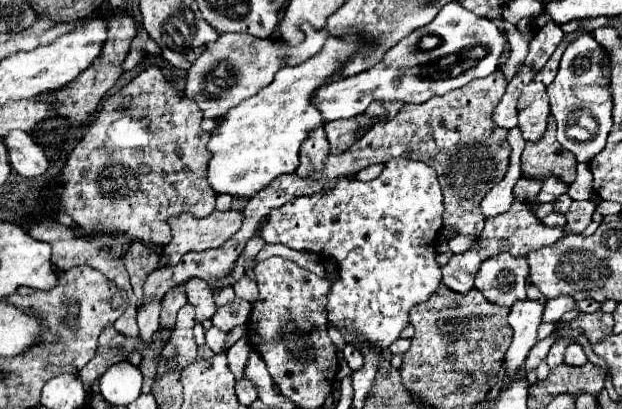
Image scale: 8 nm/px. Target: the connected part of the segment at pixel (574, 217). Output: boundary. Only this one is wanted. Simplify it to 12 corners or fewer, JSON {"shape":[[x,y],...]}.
{"shape":[[591,200],[573,202],[565,228],[581,234],[595,212]]}

